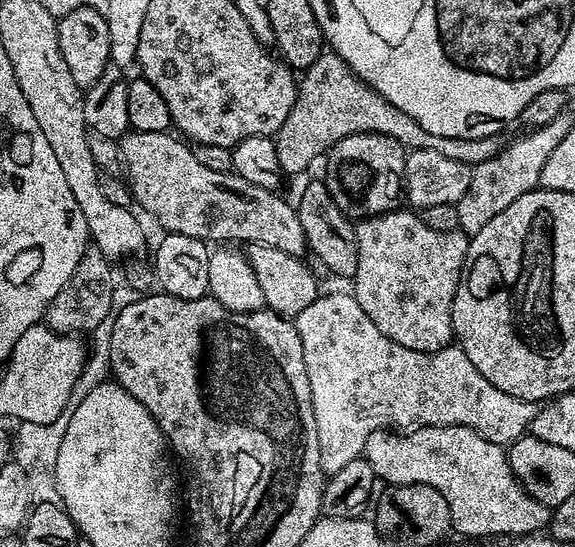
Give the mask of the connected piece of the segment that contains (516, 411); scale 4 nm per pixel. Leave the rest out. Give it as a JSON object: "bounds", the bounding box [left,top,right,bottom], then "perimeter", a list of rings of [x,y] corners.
{"bounds":[293,293,537,475],"perimeter":[[[354,293],[326,294],[316,298],[313,304],[309,304],[309,308],[293,318],[301,336],[305,372],[309,376],[313,416],[317,420],[317,444],[324,475],[339,474],[341,468],[349,464],[349,460],[362,455],[369,436],[380,433],[384,428],[467,426],[504,448],[510,447],[512,442],[530,431],[531,421],[537,413],[536,403],[509,396],[509,392],[501,392],[501,388],[489,384],[489,380],[485,380],[485,376],[473,368],[473,360],[469,360],[469,356],[465,356],[458,345],[446,346],[432,354],[405,348],[388,340],[377,324],[365,316]]]}

